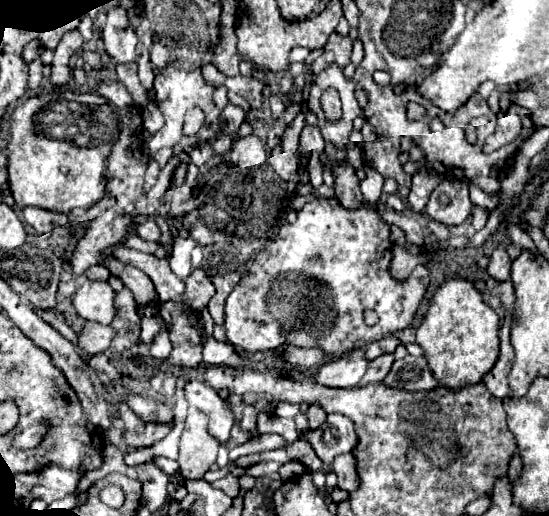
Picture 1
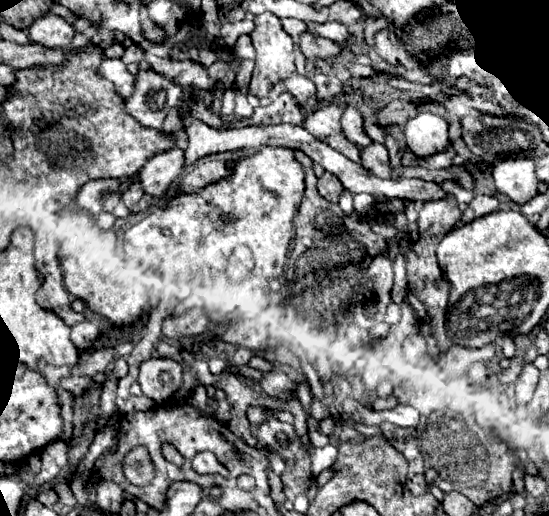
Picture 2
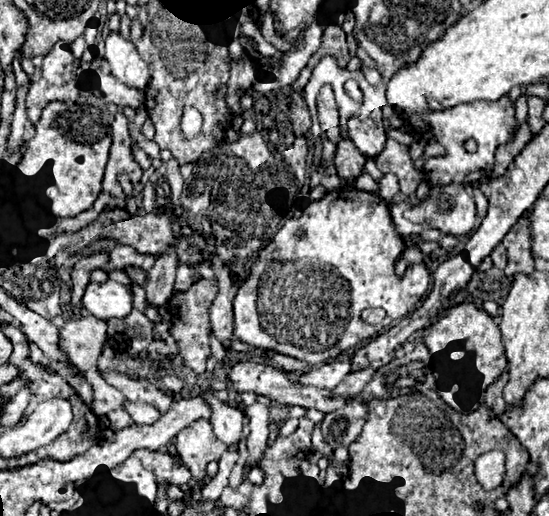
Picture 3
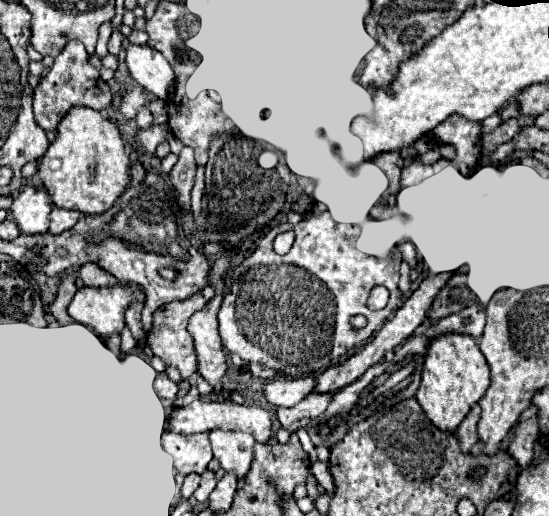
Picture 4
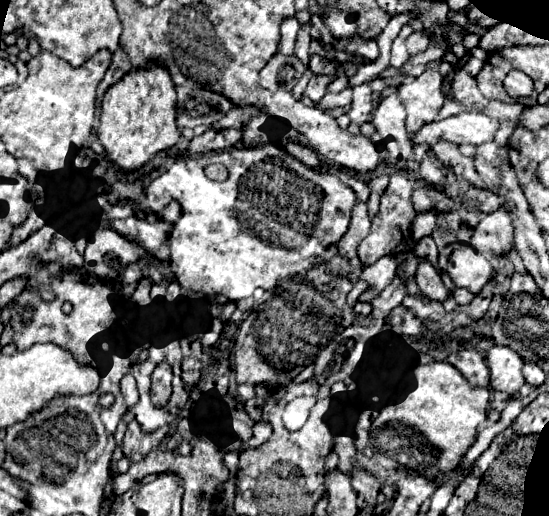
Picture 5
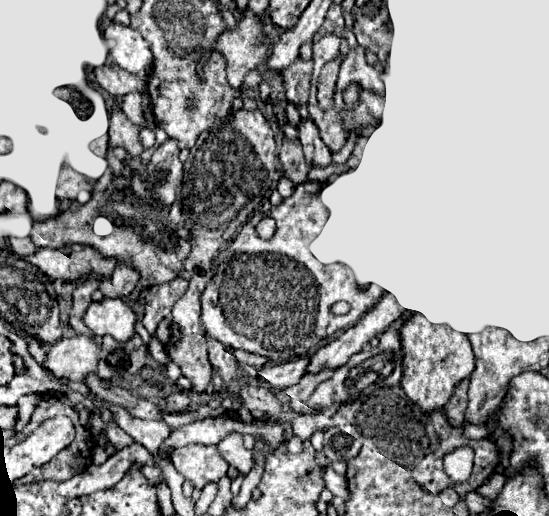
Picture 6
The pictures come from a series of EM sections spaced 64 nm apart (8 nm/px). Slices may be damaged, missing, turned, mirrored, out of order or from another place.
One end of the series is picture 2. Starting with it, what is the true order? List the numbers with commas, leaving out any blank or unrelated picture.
2, 1, 5, 3, 6, 4

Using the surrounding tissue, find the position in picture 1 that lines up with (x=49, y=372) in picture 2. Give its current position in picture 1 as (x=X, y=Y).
(x=548, y=248)

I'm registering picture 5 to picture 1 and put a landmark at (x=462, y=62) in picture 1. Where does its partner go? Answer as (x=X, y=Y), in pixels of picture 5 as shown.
(x=22, y=387)

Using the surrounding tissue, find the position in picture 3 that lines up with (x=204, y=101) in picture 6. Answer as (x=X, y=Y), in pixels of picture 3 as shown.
(x=205, y=119)

